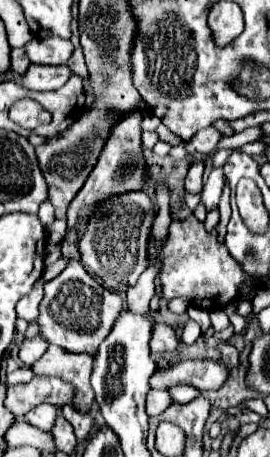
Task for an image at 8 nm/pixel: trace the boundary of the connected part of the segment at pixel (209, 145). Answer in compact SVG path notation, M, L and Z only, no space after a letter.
M209 126L191 138L187 144L187 151L188 153L205 152L205 154L213 152L221 138L223 138L223 134L215 126Z

